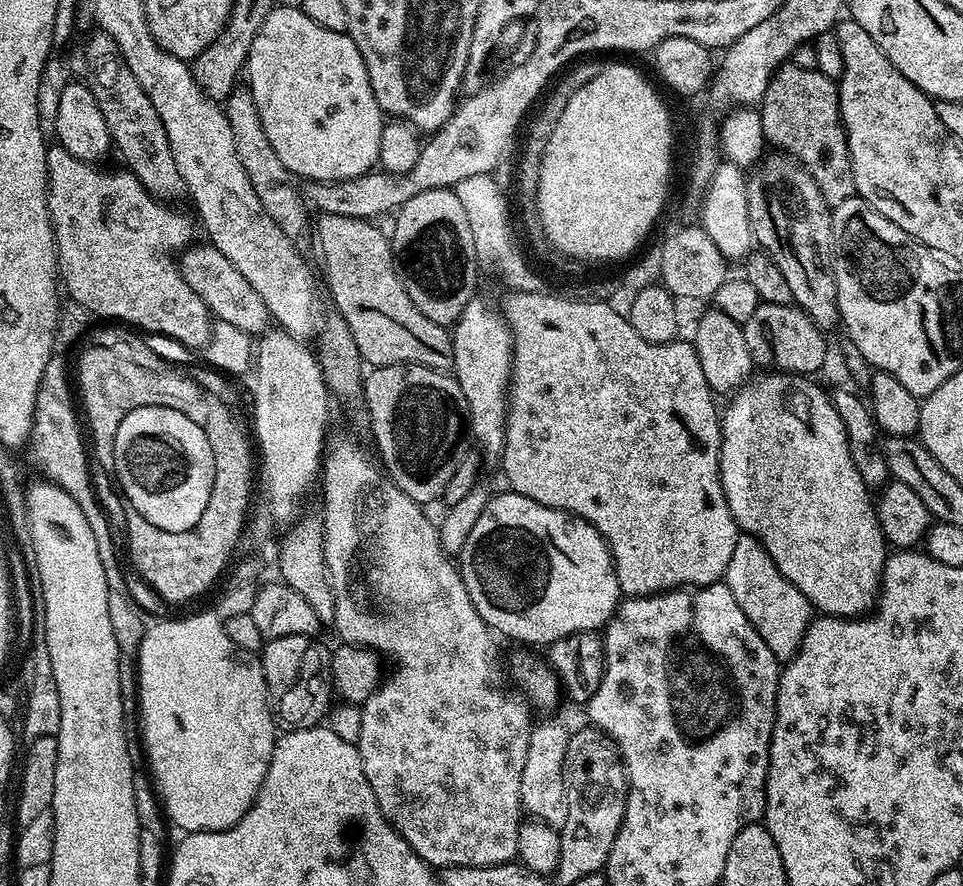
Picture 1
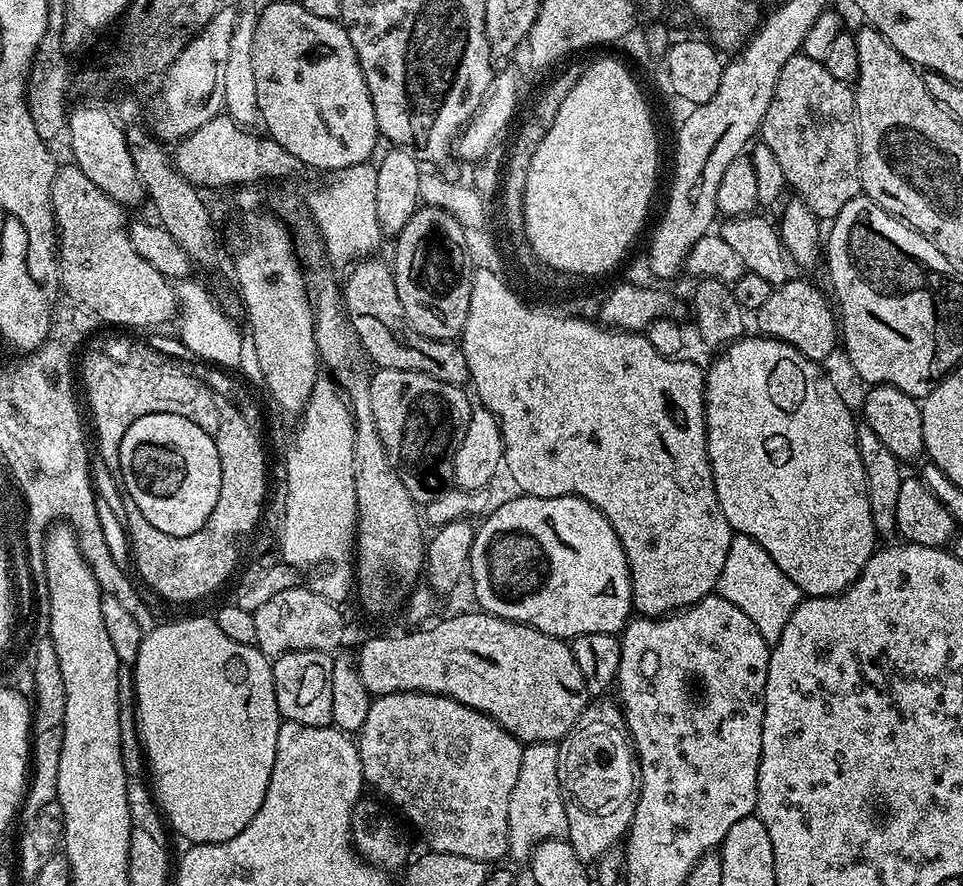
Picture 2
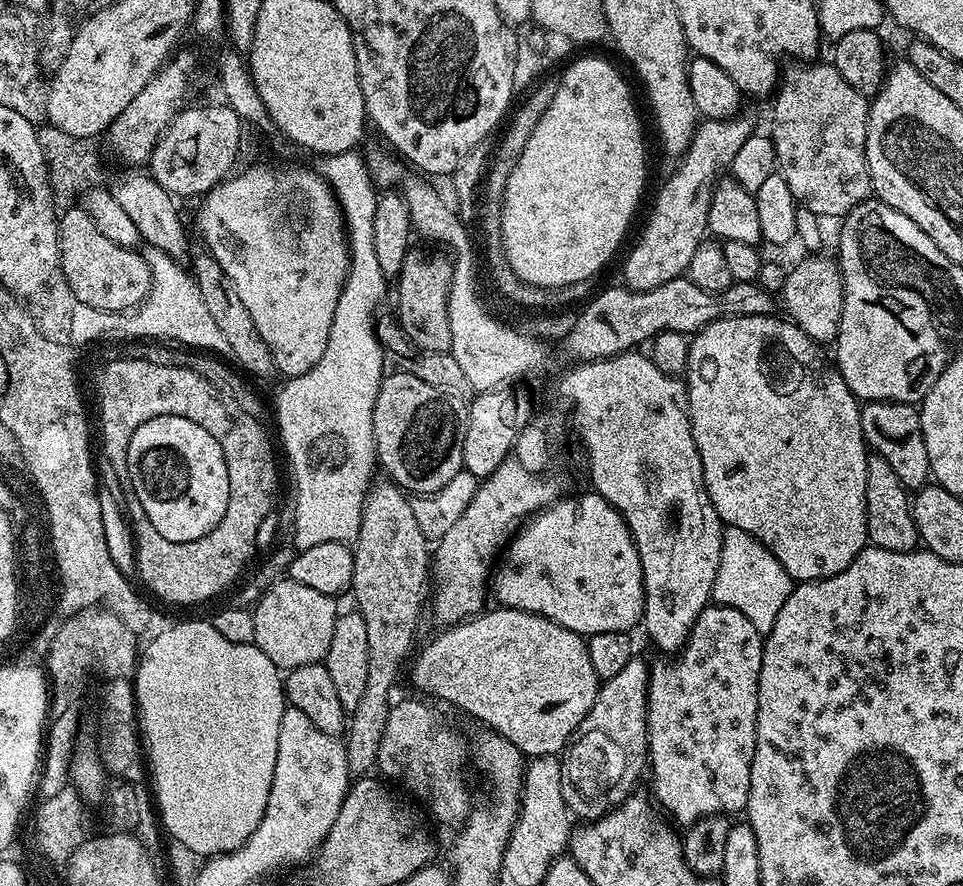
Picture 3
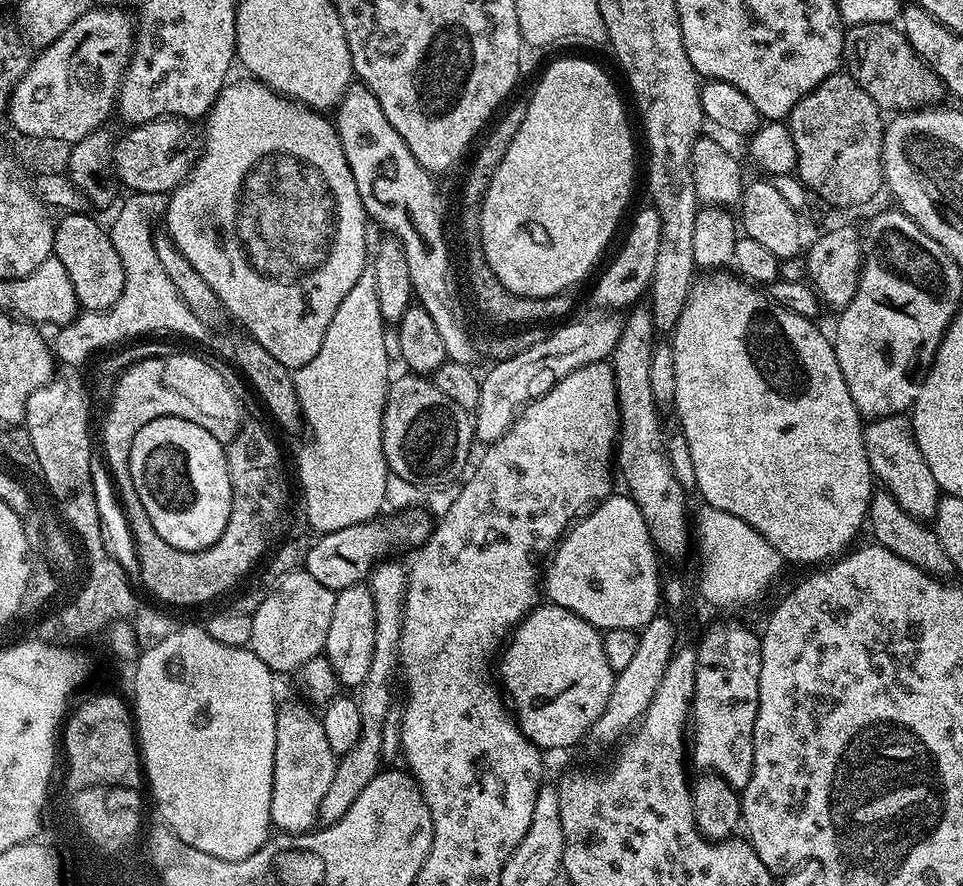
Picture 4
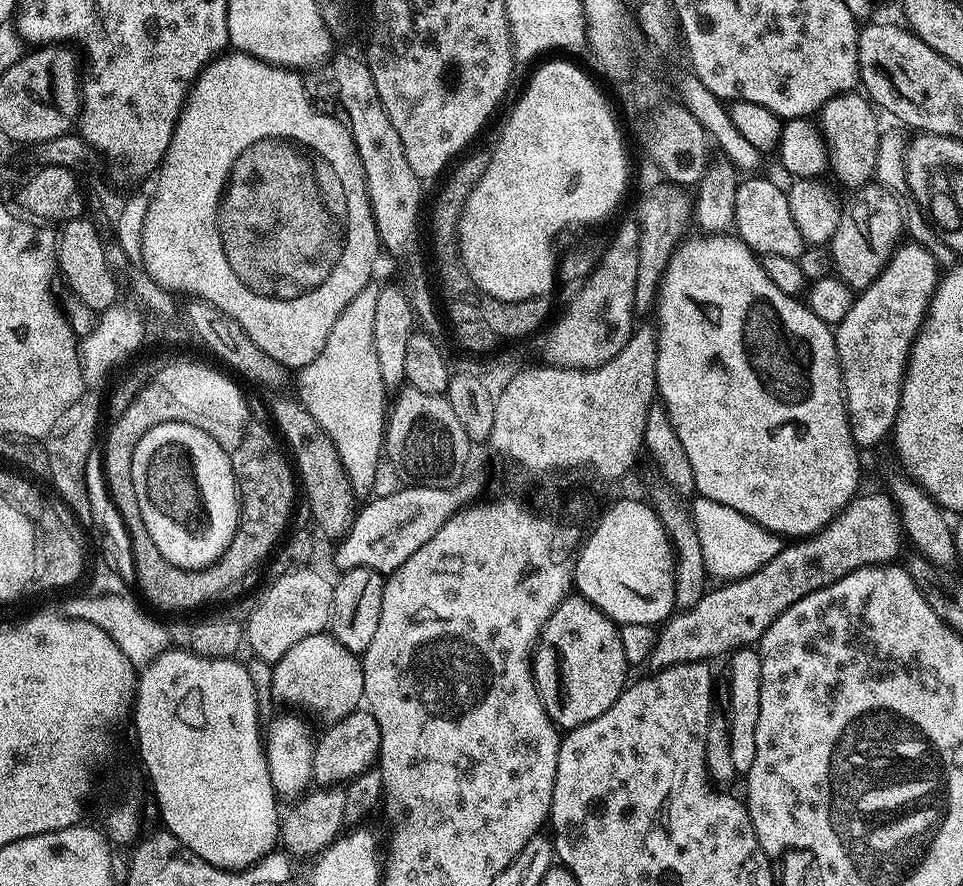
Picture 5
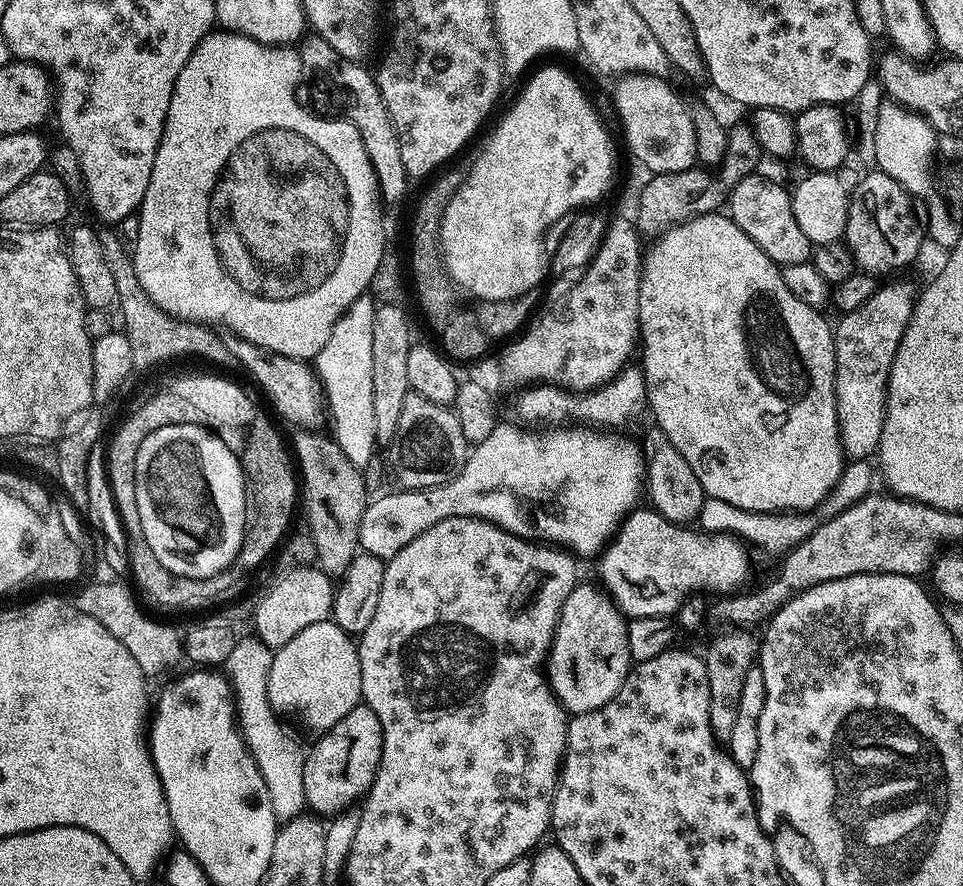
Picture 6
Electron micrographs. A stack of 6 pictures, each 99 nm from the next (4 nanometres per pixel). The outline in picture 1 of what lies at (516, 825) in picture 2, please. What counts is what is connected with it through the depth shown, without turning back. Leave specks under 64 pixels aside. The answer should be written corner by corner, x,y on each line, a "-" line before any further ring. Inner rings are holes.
548,720
545,724
537,723
530,734
530,746
526,746
526,766
522,766
522,782
520,783
520,807
533,820
541,820
551,828
559,830
566,822
566,790
562,786
562,762
566,758
569,729
564,729
556,720

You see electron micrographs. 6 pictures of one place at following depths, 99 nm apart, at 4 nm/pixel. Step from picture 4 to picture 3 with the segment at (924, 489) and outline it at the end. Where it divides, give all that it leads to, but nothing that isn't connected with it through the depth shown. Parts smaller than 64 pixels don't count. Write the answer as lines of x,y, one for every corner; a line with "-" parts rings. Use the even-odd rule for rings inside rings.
869,400
860,409
864,442
875,455
886,458
894,474
902,478
905,488
919,490
929,483
930,458
926,454
926,438
922,434
920,410
915,404

